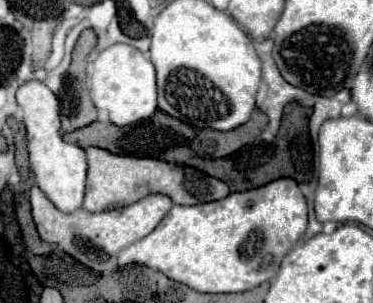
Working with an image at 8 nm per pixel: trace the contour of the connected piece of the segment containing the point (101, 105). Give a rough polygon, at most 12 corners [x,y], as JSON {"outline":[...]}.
{"outline":[[129,44],[99,52],[89,92],[115,126],[157,110],[155,68]]}

